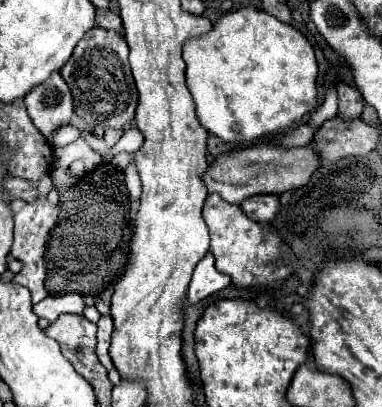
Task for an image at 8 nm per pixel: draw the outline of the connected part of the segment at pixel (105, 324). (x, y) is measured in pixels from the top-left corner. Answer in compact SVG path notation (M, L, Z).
M102 316L100 322L98 322L98 346L96 346L96 354L100 358L100 362L104 364L107 370L113 368L113 362L110 360L110 354L108 354L108 348L110 348L111 334L114 330L113 320L111 316Z

